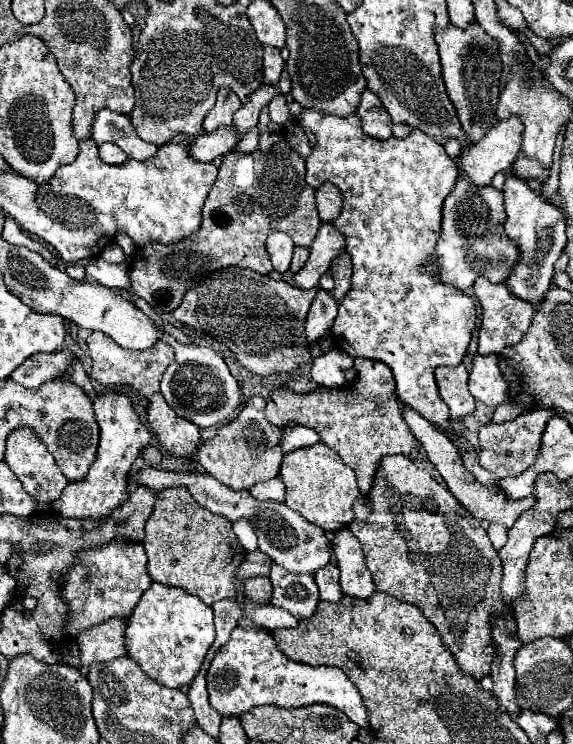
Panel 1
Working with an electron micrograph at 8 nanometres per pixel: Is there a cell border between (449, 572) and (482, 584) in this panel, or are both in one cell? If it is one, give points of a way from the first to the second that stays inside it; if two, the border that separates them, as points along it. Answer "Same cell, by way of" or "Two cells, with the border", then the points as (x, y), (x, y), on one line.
Same cell, by way of (464, 585)

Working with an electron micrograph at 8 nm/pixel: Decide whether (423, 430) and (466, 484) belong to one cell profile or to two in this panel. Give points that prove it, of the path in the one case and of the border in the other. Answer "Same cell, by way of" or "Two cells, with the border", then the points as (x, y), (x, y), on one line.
Same cell, by way of (443, 461)

